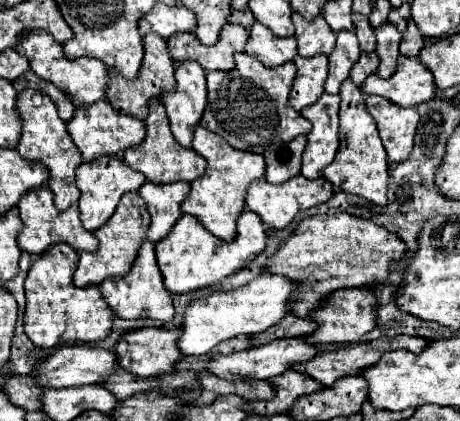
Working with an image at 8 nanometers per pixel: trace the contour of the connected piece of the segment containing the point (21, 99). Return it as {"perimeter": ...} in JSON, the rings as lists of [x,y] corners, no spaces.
{"perimeter":[[[22,89],[18,93],[16,99],[16,109],[20,111],[20,121],[22,121],[22,133],[20,133],[20,143],[18,143],[18,153],[28,159],[28,161],[42,161],[48,165],[50,169],[50,181],[48,187],[54,193],[54,203],[60,211],[68,209],[70,205],[78,203],[80,199],[80,189],[76,187],[74,181],[74,171],[76,167],[82,163],[82,155],[78,151],[78,147],[72,143],[68,131],[66,131],[66,123],[58,117],[56,105],[52,103],[52,99],[42,93],[40,89]]]}

